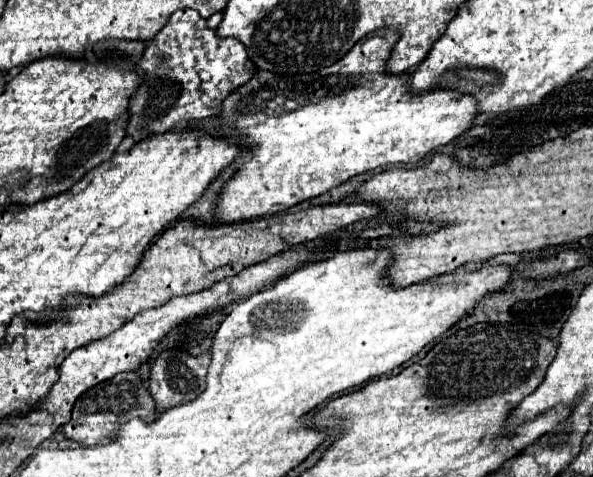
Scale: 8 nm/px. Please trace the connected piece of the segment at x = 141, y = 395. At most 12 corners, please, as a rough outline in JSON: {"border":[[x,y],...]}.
{"border":[[139,373],[89,389],[63,427],[85,447],[111,441],[131,417],[155,421],[155,401]]}

